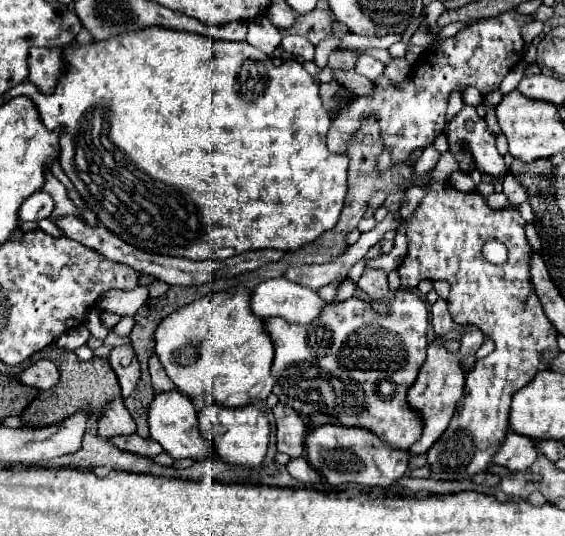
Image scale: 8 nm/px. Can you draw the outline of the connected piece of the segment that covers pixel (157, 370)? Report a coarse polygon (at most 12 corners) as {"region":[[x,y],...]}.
{"region":[[156,353],[148,361],[156,393],[176,389]]}

